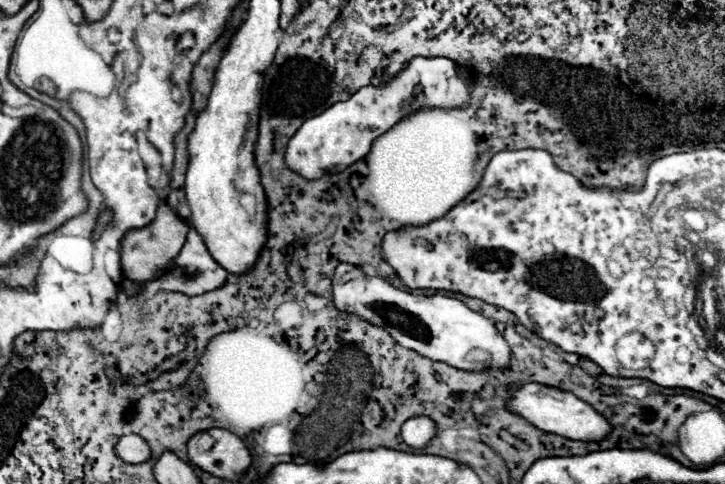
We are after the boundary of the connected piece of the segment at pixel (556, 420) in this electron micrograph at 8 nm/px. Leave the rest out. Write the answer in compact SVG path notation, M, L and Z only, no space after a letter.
M528 383L516 391L512 391L512 401L508 407L530 421L534 427L546 433L554 433L572 441L602 441L612 433L612 425L604 415L600 415L592 405L584 403L576 395L568 391L560 391L556 387L546 387L540 383Z

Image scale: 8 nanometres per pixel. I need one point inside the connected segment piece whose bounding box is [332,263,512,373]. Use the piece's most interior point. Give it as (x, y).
(442, 328)

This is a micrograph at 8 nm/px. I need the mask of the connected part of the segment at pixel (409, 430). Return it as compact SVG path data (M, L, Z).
M412 417L402 425L402 439L412 449L424 449L436 435L436 423L430 417Z

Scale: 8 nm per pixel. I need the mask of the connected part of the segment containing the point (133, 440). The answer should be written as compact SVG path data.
M126 435L118 441L116 453L126 461L126 463L144 463L150 459L150 447L140 435Z

